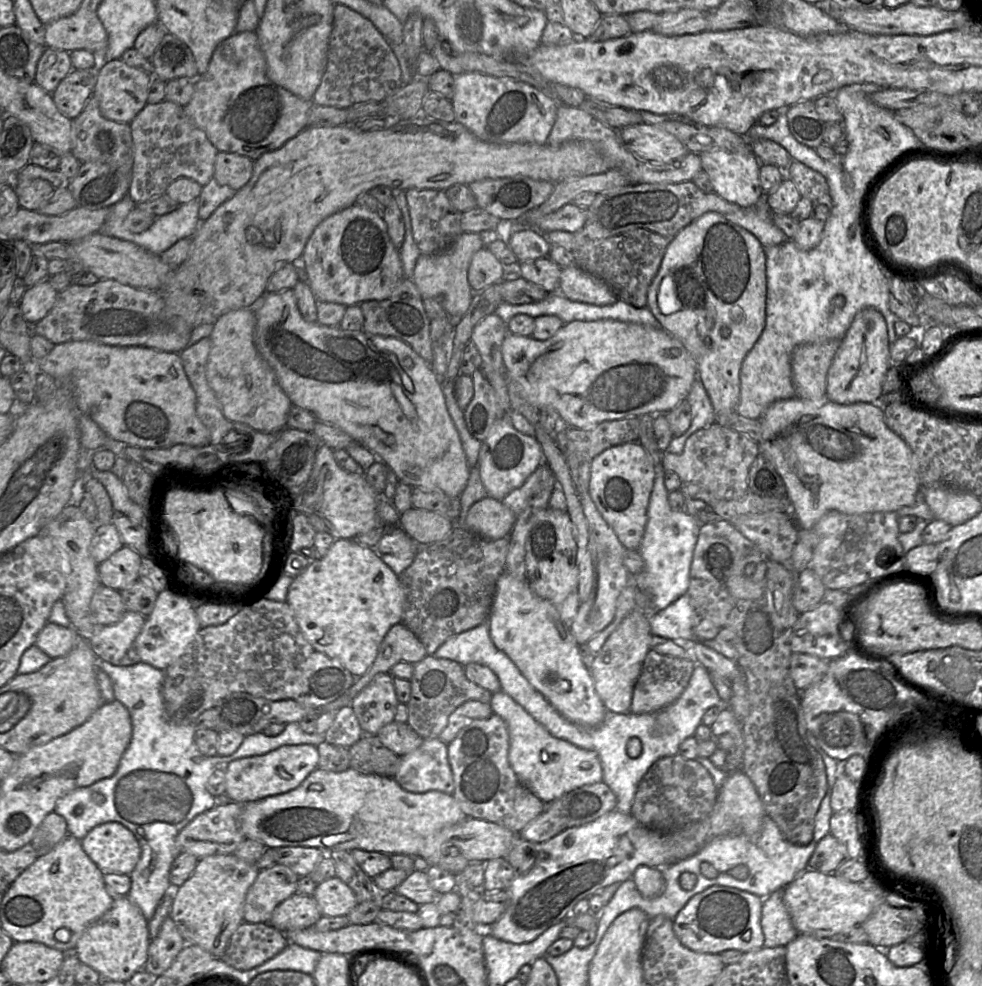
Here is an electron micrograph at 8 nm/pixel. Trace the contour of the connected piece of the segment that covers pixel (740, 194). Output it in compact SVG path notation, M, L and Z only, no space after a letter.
M714 150L699 154L704 170L712 184L713 191L722 199L739 205L749 207L764 197L764 191L759 180L760 161L751 153L731 153L724 150Z

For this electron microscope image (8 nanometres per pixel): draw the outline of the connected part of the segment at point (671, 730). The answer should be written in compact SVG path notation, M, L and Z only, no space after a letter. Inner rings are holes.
M487 619L475 628L449 637L433 655L436 658L456 661L462 666L469 663L487 666L498 677L501 691L522 706L553 737L595 752L602 767L602 782L617 798L614 810L622 814L631 814L638 784L653 763L678 754L680 744L686 738L694 736L696 728L702 723L704 713L713 706L723 705L723 700L712 684L709 671L701 664L696 664L687 687L672 704L647 714L617 714L606 710L601 724L596 727L583 727L565 719L530 685L511 659L494 645L489 631L490 623ZM632 737L638 738L641 742L641 753L636 758L631 758L626 753L626 743Z

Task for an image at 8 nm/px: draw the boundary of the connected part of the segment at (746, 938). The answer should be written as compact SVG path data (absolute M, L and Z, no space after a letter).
M714 885L694 895L673 921L678 940L688 949L700 953L720 954L725 950L743 953L764 946L760 920L763 900L736 888Z

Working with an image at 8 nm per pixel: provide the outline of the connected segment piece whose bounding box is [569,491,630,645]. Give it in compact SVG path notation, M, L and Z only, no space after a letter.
M589 491L579 492L579 498L589 523L589 550L594 569L592 592L588 600L580 604L576 617L569 623L571 633L580 645L587 643L611 623L615 616L617 599L622 589L630 583L630 573L623 564L625 547L603 519Z

